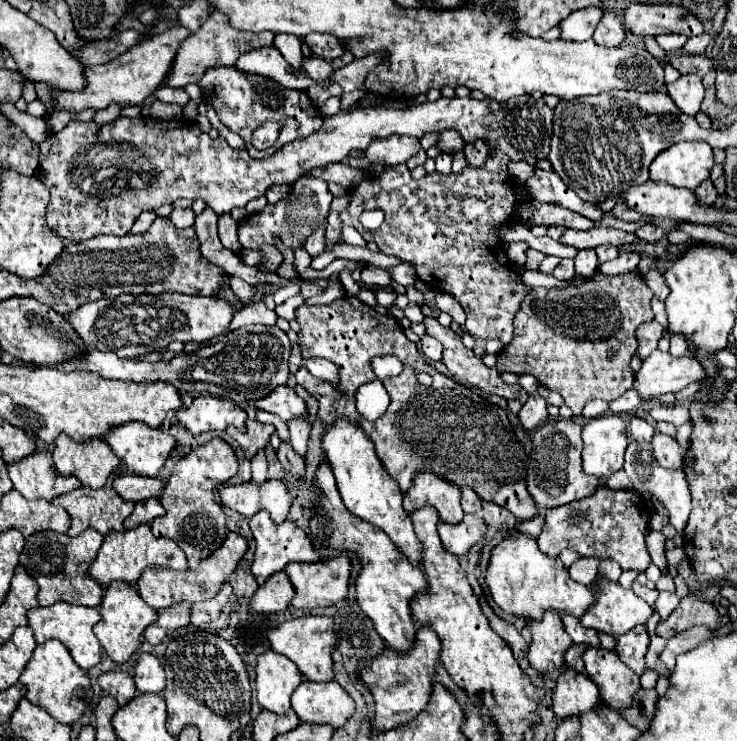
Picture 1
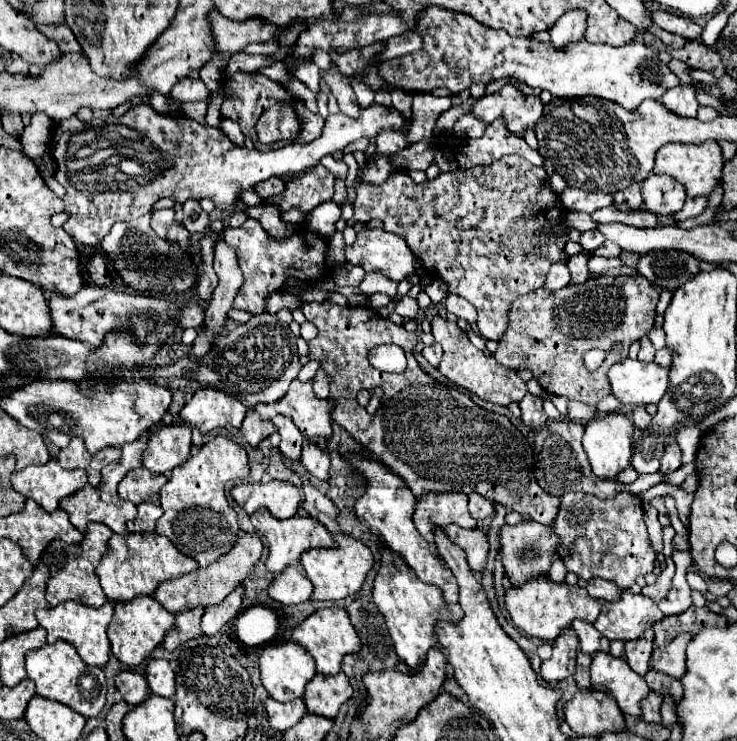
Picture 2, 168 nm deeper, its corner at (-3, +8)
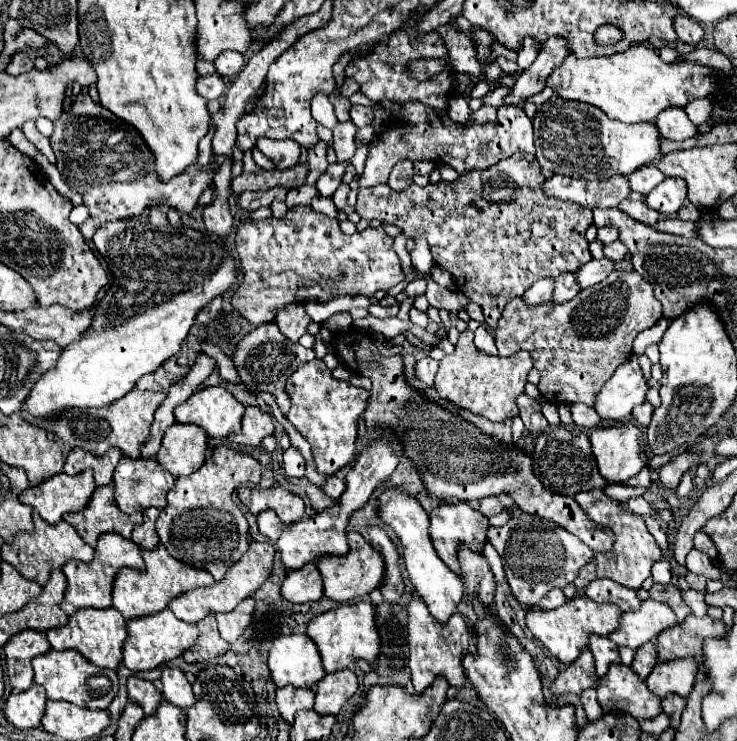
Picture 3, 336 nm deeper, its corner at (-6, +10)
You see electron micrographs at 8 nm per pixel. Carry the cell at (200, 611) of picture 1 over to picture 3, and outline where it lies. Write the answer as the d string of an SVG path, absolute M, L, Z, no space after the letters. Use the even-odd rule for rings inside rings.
M249 598L249 600L243 600L233 612L229 614L221 614L221 616L215 616L217 622L219 622L219 632L221 632L221 638L229 644L233 644L247 626L251 626L253 622L253 612L255 612L255 600Z

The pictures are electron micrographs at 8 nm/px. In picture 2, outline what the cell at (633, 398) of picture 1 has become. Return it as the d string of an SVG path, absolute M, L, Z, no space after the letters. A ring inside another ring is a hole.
M606 396L606 400L602 400L600 404L596 404L596 408L600 412L614 412L614 410L620 410L622 408L622 402L616 398L616 396Z

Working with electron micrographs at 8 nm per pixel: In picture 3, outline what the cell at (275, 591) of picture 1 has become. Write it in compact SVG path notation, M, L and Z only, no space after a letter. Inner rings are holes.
M309 562L299 570L291 570L281 586L281 594L289 602L299 602L299 604L321 600L323 598L323 580L321 580L317 566L313 562Z

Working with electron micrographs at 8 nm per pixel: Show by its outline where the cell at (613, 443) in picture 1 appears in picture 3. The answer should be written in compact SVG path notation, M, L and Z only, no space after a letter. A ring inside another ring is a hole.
M631 420L615 422L611 426L597 426L591 432L589 440L593 446L593 456L597 460L599 474L611 484L623 484L625 480L639 474L649 462L649 446L645 442L645 434L643 434L641 426L633 424ZM641 436L643 436L643 456L641 456Z

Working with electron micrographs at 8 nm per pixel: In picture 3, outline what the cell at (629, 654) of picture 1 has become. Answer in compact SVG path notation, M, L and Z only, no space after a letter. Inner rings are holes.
M649 642L637 650L631 668L633 668L633 672L637 672L637 676L641 680L645 680L651 674L651 670L655 668L655 664L657 664L657 650L655 650L655 644Z

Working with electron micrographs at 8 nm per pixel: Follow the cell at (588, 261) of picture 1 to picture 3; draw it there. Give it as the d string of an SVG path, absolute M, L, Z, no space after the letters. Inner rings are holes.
M565 274L565 276L557 276L555 280L555 290L553 290L553 296L551 300L555 304L563 304L563 302L569 302L571 298L577 296L579 288L577 288L577 282L573 280L575 274Z

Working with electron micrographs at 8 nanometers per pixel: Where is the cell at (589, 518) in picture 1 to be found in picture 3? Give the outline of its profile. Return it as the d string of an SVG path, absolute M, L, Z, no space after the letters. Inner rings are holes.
M589 490L589 492L579 492L575 496L577 504L587 512L587 516L593 520L593 522L599 522L599 524L605 524L609 526L613 532L615 532L615 546L611 552L607 554L595 554L595 558L579 572L577 580L573 582L577 590L583 590L595 578L611 578L615 580L617 584L625 586L625 588L633 588L633 590L639 590L643 580L651 576L651 566L661 560L661 548L657 546L655 538L649 534L645 522L633 514L633 512L623 512L619 510L617 506L617 500L605 496L601 490Z

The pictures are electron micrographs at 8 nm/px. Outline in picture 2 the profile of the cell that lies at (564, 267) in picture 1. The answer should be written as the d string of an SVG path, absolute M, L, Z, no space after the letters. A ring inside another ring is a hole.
M554 262L554 266L548 272L548 278L546 278L544 288L546 290L560 290L560 288L564 288L568 284L570 284L568 262Z

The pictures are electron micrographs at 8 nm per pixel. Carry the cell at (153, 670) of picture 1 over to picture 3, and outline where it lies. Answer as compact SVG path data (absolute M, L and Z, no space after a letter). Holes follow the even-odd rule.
M165 668L163 676L163 698L171 704L175 704L181 710L187 710L195 704L195 696L191 690L191 684L187 682L185 674L177 668Z

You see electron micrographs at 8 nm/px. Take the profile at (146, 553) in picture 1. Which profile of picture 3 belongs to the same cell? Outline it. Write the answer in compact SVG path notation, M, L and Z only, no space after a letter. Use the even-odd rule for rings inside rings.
M161 546L153 552L145 552L145 548L141 548L141 552L145 560L145 572L133 572L133 568L125 568L125 572L117 574L117 580L113 586L113 608L119 610L125 620L145 618L145 616L163 612L173 598L187 594L191 590L209 588L215 584L213 576L209 576L207 572L189 568L179 560L173 560Z

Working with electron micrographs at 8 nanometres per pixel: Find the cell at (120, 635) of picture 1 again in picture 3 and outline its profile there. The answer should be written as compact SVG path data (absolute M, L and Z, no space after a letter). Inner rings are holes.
M169 608L165 612L161 612L161 616L149 616L149 620L133 620L133 624L127 622L127 628L129 628L129 640L125 642L123 664L131 672L153 670L161 664L167 664L167 662L183 656L183 652L191 650L199 638L197 626L177 620Z

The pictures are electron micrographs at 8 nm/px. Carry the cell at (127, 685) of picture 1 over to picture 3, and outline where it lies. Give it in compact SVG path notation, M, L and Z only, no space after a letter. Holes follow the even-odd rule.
M131 676L129 682L127 682L127 692L129 692L129 700L139 704L143 710L145 710L145 716L151 716L159 702L163 700L161 692L155 688L153 682L147 682L147 680L141 680L137 676Z

